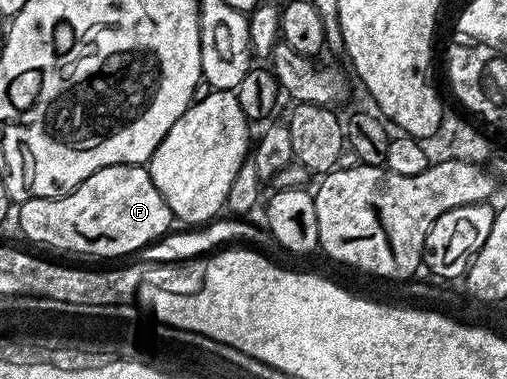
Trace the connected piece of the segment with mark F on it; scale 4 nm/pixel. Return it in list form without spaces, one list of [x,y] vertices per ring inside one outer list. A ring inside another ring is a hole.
[[[116,164],[95,170],[75,190],[55,198],[20,201],[17,224],[33,244],[82,252],[85,256],[129,256],[161,239],[174,227],[173,212],[155,186],[148,167]]]

